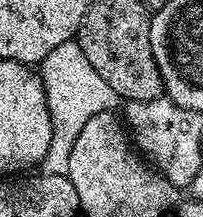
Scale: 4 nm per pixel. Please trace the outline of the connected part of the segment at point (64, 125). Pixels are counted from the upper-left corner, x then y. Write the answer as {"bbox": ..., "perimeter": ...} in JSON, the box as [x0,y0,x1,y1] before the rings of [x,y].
{"bbox":[38,39,122,175],"perimeter":[[[74,39],[60,43],[50,51],[49,55],[46,55],[44,61],[39,62],[38,76],[44,84],[44,94],[52,124],[50,151],[46,151],[42,169],[46,173],[65,175],[70,164],[70,151],[82,127],[99,112],[113,112],[117,108],[115,105],[119,106],[122,99],[114,91],[114,87],[110,87],[110,83],[106,83],[106,79],[102,79],[98,71],[94,71],[90,59],[86,59],[79,42]]]}

